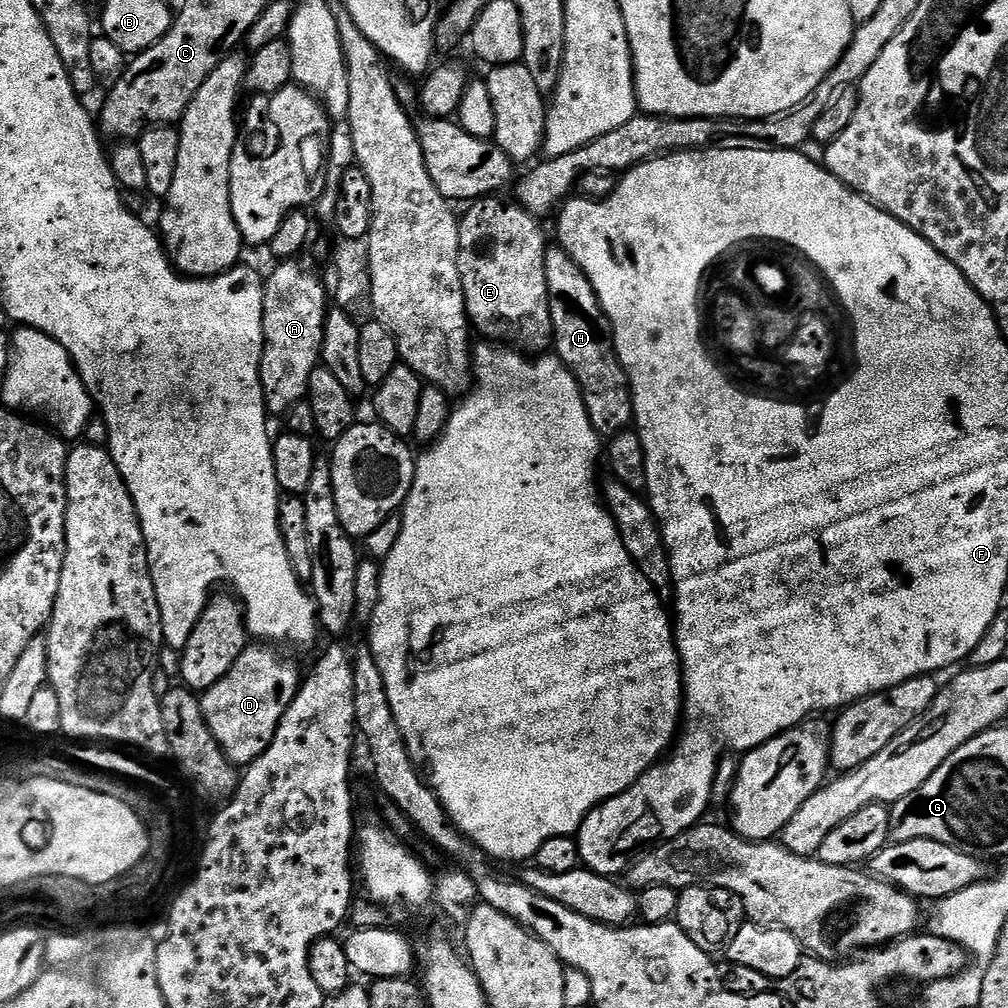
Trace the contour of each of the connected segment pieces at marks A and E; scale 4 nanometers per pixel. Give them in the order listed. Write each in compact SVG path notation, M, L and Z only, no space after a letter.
M299 259L281 260L264 282L264 352L260 355L260 381L269 413L286 414L308 394L310 374L321 363L324 319L330 308L330 292L312 268Z
M481 198L467 205L468 213L459 217L460 222L460 253L458 254L458 274L462 278L464 291L464 311L468 314L468 323L473 329L481 332L483 339L488 342L503 342L508 346L515 346L528 354L544 354L553 347L552 319L550 318L550 302L548 301L548 287L546 286L546 254L550 241L544 237L544 228L537 217L530 215L521 204L500 198Z

